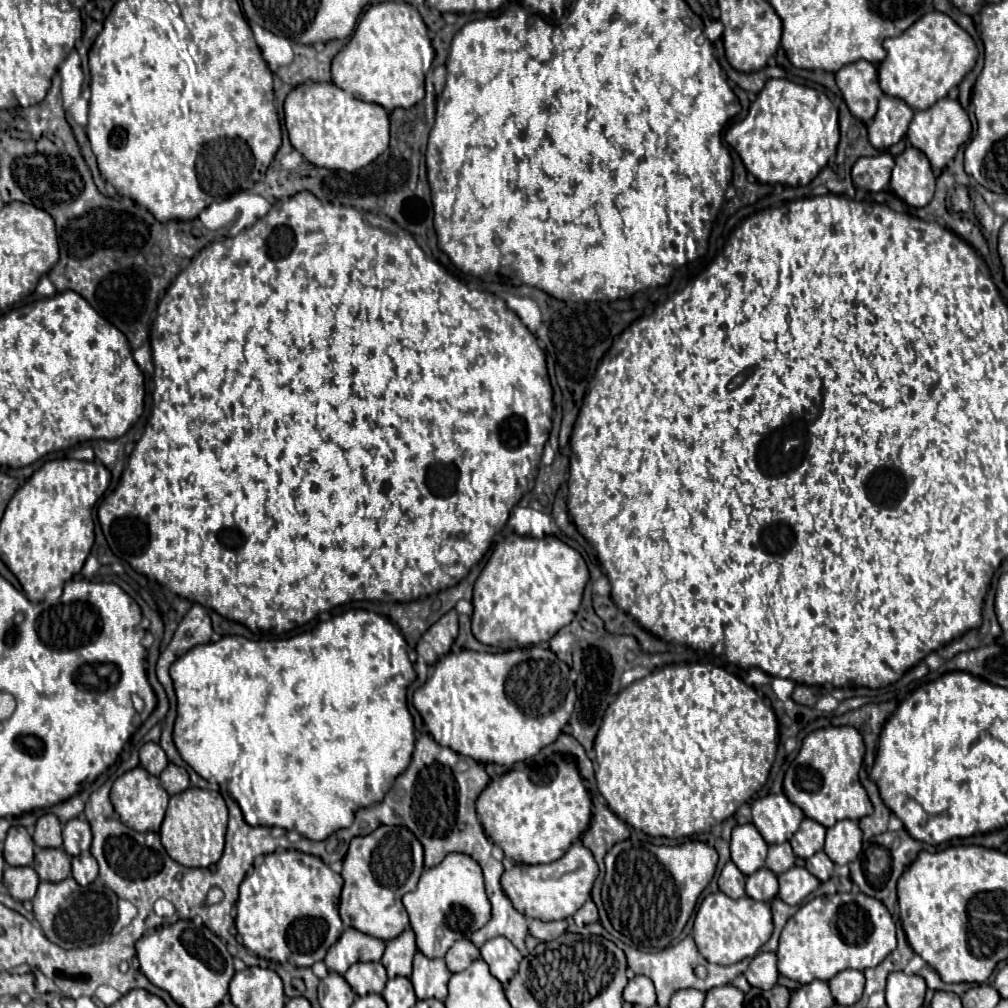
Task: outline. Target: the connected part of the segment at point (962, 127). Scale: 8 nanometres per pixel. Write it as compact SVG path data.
M942 98L940 102L932 104L930 108L918 110L910 122L910 128L908 128L908 140L912 142L914 148L922 150L928 156L934 176L938 176L946 168L946 164L954 158L954 154L970 138L970 134L972 134L970 118L962 110L960 102L952 100L952 98Z

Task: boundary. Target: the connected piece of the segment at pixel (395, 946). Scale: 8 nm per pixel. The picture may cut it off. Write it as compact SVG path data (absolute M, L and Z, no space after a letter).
M408 928L394 940L386 942L386 952L382 956L382 964L388 972L388 978L394 976L410 976L412 974L412 958L416 954L416 936Z

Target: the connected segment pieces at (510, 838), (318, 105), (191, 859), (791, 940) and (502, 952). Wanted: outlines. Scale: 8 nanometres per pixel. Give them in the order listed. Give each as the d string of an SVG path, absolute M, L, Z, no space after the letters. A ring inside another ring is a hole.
M554 756L550 766L510 770L490 782L476 800L478 818L494 844L518 864L546 864L558 860L590 824L592 800L582 784L578 764Z
M332 82L296 86L284 100L284 124L290 144L310 164L328 170L354 172L368 166L388 148L388 114L382 106L364 102Z
M188 788L180 794L170 796L170 804L166 808L166 818L160 828L160 840L166 848L168 856L182 866L204 868L220 860L224 850L224 834L228 824L228 808L224 798L218 792Z
M848 892L848 894L832 894L832 896L820 896L810 902L806 902L784 926L780 934L780 948L778 954L778 972L790 980L796 980L800 984L810 984L812 980L824 980L828 982L832 976L836 976L842 970L854 968L854 970L866 970L878 966L892 950L896 948L896 928L890 918L890 912L886 906L862 892Z
M496 936L488 940L480 948L480 954L486 960L486 964L490 966L492 976L496 976L502 984L506 984L518 972L518 964L522 960L522 954L504 936Z

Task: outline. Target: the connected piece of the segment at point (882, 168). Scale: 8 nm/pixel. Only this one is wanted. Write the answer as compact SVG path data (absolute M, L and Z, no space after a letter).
M882 152L878 156L864 156L858 158L852 166L852 180L854 184L862 182L868 192L880 192L890 182L890 172L894 166L894 158L890 152Z

